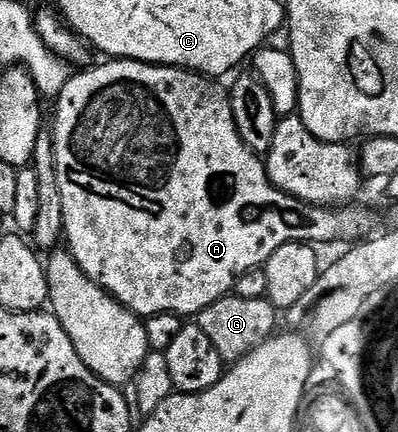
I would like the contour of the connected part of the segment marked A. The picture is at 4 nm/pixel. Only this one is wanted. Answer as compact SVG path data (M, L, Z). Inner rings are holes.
M105 60L102 66L90 65L88 68L82 69L80 72L74 73L70 77L68 84L63 88L63 92L55 100L57 111L53 114L53 123L51 129L53 132L53 147L55 148L55 176L59 180L59 196L63 200L63 220L65 221L65 232L63 235L64 245L67 247L69 254L75 260L75 264L79 264L79 268L89 277L95 284L99 284L108 292L111 297L121 305L126 306L133 314L140 316L142 319L150 318L156 314L163 312L171 312L182 316L196 316L203 312L203 308L207 308L211 304L215 304L221 298L232 295L234 293L239 276L243 276L249 270L256 270L264 267L265 262L275 252L275 248L283 248L283 244L288 242L308 242L310 244L318 244L317 242L337 242L340 238L353 238L351 240L360 239L362 236L368 235L369 229L373 226L373 218L358 204L346 204L336 208L327 206L313 206L309 202L300 202L298 198L293 198L290 194L284 194L275 183L269 178L269 173L265 170L264 161L251 148L247 148L243 144L243 140L239 136L239 128L235 124L235 116L231 108L231 100L229 99L230 91L220 86L220 81L214 80L212 77L204 74L198 74L191 70L183 70L179 66L154 66L152 62L134 62L132 60Z

